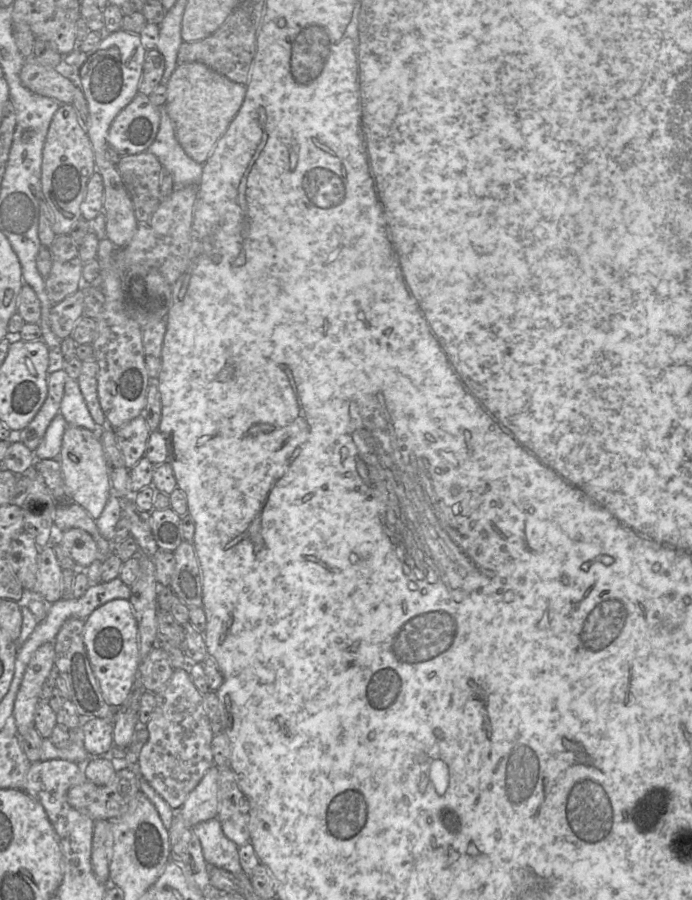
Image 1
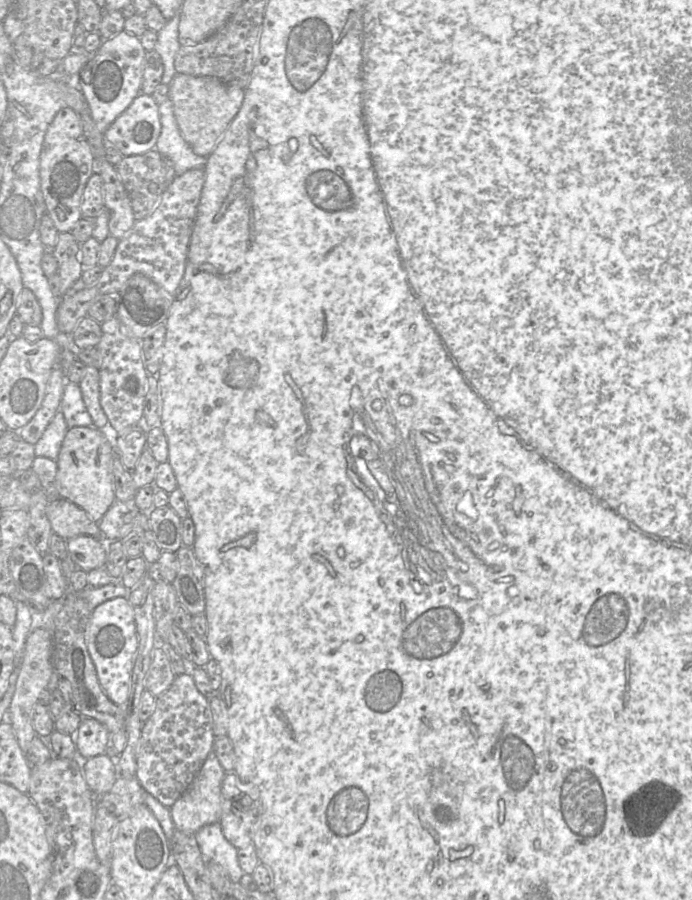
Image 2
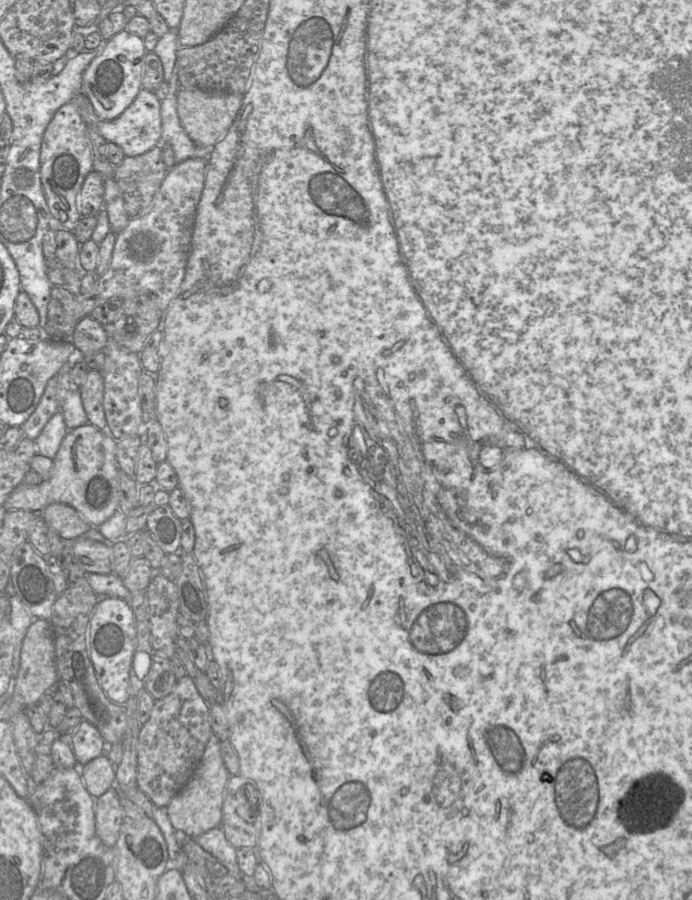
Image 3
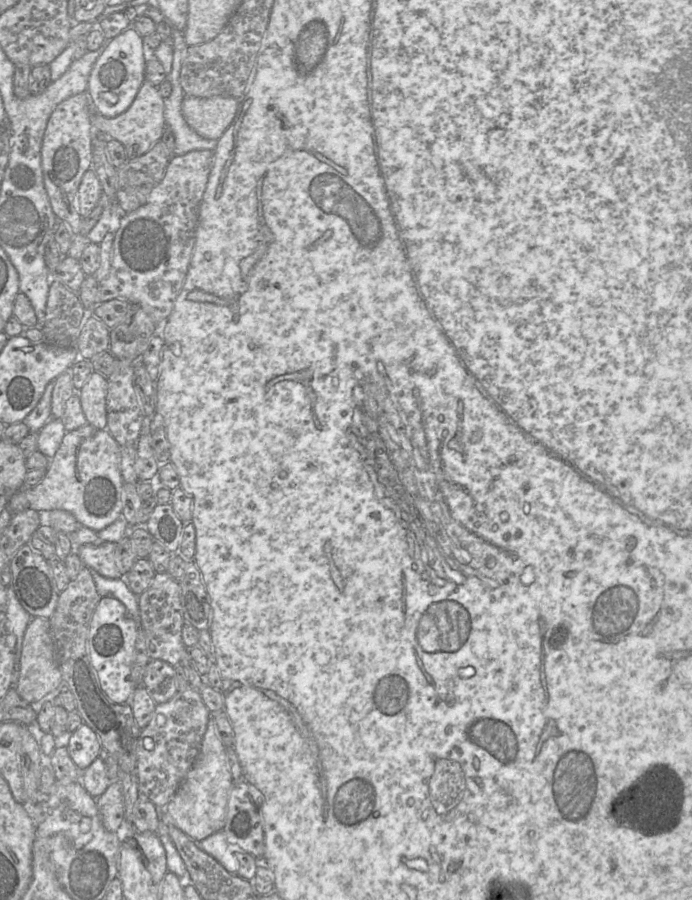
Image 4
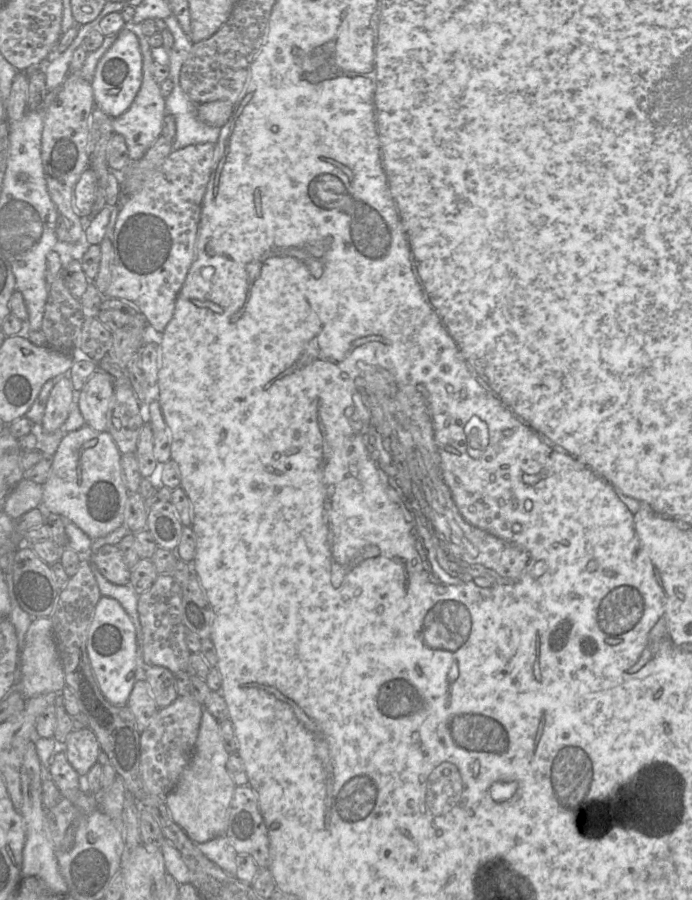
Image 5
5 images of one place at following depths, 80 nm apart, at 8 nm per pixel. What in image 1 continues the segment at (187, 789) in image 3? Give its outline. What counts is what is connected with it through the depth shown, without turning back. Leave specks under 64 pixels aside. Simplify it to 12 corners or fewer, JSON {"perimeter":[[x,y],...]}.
{"perimeter":[[213,764],[178,810],[191,827],[218,814]]}

